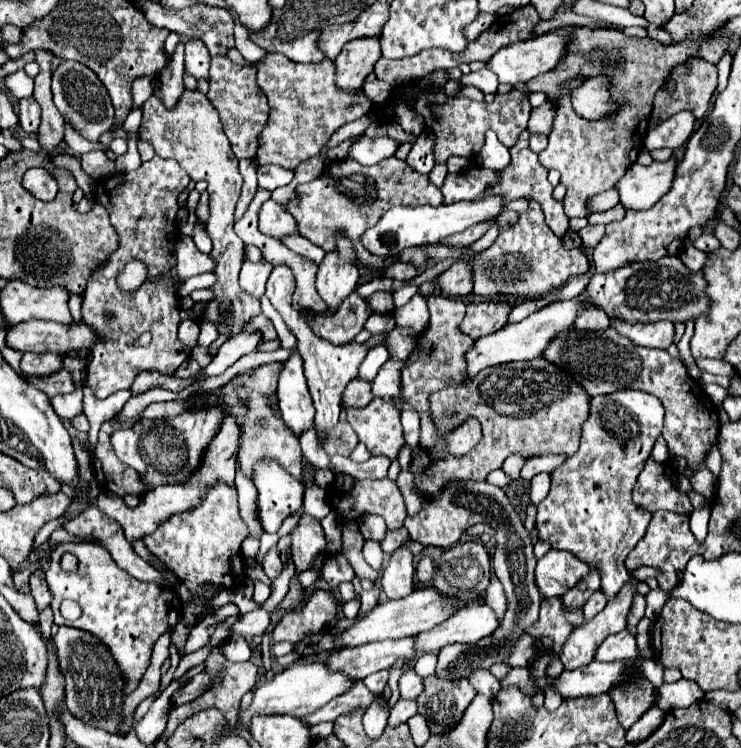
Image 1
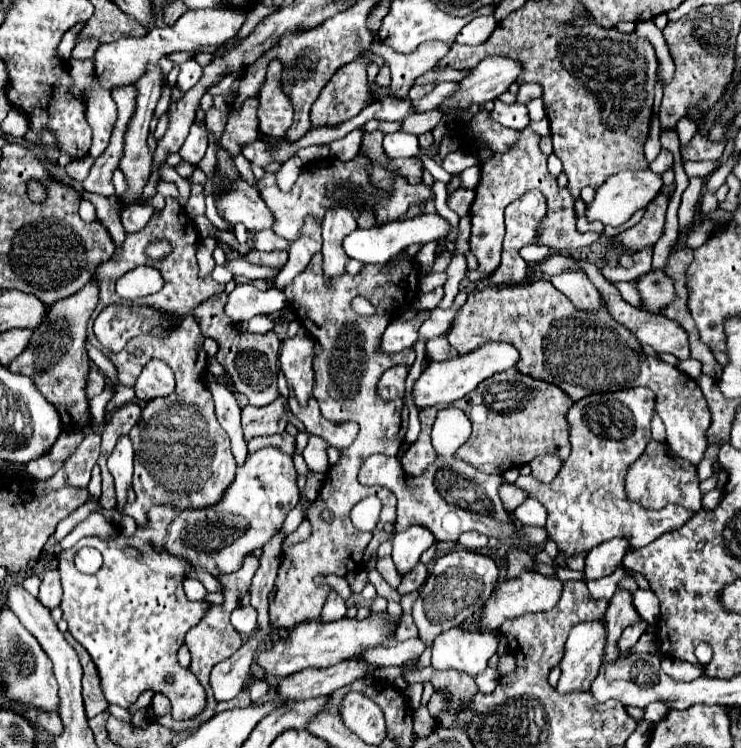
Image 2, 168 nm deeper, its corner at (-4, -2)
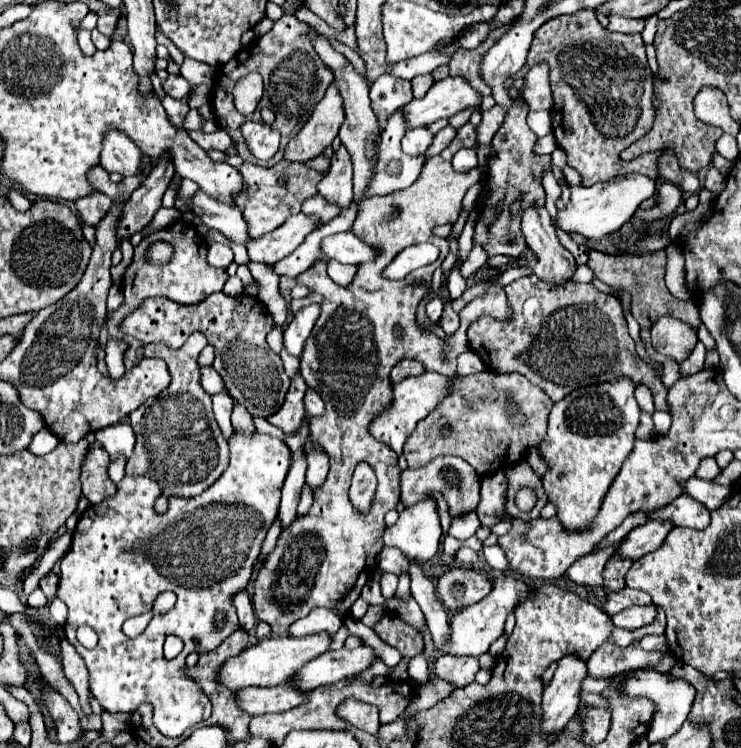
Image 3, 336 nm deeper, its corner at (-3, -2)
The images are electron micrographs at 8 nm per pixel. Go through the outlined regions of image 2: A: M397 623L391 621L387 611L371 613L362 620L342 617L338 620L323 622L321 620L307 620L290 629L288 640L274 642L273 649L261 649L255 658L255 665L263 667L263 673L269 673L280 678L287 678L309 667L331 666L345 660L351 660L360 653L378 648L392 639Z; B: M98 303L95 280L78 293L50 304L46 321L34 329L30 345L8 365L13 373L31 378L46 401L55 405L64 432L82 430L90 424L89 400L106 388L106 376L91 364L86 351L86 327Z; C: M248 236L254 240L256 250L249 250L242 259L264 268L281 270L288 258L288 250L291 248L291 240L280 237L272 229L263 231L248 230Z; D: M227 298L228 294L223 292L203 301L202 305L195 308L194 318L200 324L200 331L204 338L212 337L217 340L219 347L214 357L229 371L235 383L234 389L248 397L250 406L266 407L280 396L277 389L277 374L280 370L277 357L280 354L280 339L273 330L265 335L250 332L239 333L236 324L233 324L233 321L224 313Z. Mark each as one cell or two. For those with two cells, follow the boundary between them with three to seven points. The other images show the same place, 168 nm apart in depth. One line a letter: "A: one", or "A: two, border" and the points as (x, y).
A: one
B: two, border (90, 363), (84, 383), (84, 393), (88, 400)
C: two, border (256, 250), (272, 250), (287, 252)
D: one

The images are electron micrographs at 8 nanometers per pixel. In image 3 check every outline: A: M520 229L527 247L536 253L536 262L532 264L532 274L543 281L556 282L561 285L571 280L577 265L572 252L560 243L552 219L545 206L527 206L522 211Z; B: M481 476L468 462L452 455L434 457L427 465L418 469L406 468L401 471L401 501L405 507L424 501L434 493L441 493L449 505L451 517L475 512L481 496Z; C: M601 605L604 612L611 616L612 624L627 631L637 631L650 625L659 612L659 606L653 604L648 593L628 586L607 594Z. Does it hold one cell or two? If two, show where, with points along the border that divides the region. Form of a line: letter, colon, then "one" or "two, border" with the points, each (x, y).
A: one
B: one
C: two, border (653, 604), (632, 605), (610, 615)

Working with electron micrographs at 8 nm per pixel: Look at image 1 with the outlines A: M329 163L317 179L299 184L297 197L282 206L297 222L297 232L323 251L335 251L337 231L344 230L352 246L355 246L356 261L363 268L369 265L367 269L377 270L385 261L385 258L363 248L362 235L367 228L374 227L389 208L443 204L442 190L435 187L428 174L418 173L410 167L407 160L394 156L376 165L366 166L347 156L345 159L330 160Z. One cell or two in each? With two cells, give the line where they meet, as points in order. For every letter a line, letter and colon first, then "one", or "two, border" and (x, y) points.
A: one

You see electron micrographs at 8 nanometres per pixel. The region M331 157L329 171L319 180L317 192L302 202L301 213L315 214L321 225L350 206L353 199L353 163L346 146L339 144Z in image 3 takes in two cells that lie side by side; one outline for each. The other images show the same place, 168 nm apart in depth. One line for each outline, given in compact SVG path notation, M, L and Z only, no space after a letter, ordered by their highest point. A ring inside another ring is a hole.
M339 144L333 154L329 171L318 182L317 193L344 210L353 199L353 163L350 152L343 144Z
M317 193L313 197L307 197L302 202L301 213L315 214L321 220L321 225L328 223L339 215L341 208L336 203L327 201L323 195Z

